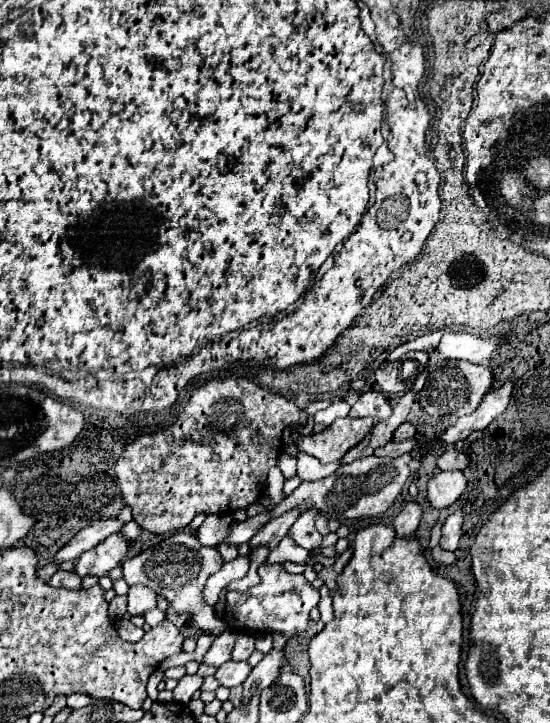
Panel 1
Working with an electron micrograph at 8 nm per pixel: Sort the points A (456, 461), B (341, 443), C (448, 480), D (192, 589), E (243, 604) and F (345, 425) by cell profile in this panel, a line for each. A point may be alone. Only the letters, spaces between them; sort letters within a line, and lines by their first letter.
A
B F
C
D
E

